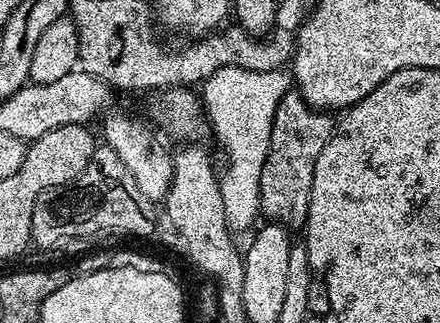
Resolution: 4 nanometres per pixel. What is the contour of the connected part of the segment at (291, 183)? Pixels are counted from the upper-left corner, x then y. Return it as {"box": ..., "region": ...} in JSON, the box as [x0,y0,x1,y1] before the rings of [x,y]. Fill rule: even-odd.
{"box":[259,89,334,229],"region":[[[290,89],[281,98],[275,109],[275,117],[271,125],[271,141],[267,149],[267,157],[263,161],[263,173],[259,177],[260,214],[266,215],[264,217],[266,220],[279,223],[286,229],[304,228],[305,218],[311,205],[311,181],[315,181],[315,161],[319,161],[319,153],[323,153],[323,145],[327,145],[327,141],[331,141],[334,126],[334,116],[310,107],[309,102],[301,96],[300,91]]]}

